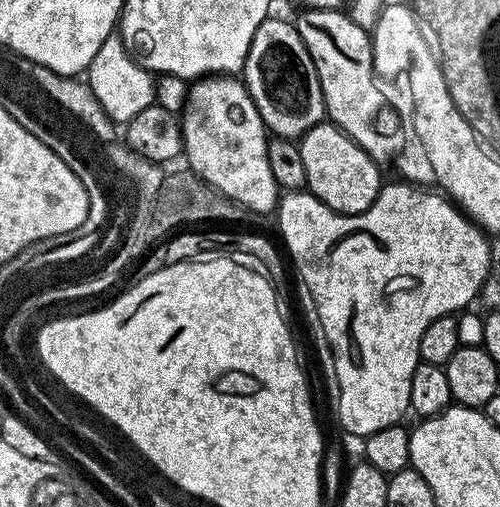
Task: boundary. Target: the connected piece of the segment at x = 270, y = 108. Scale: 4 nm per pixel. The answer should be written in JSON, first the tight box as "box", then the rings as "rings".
{"box":[243,16,326,140],"rings":[[[268,16],[259,24],[247,52],[243,81],[270,135],[300,140],[311,128],[326,121],[317,69],[292,21]]]}

